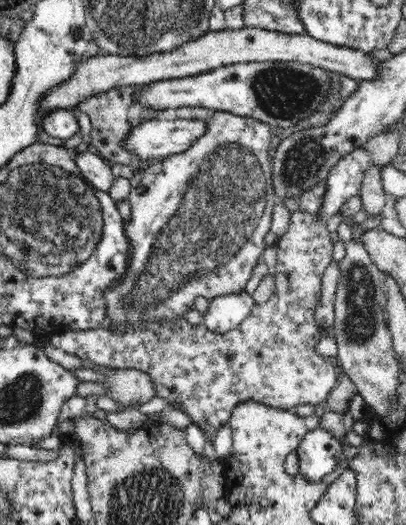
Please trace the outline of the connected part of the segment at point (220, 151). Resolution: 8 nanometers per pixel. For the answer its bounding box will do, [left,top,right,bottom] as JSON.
[106,111,278,327]

